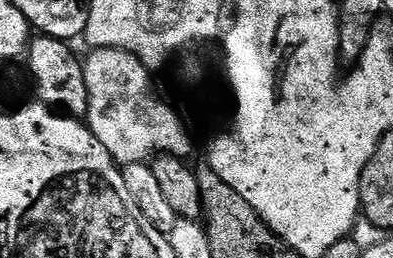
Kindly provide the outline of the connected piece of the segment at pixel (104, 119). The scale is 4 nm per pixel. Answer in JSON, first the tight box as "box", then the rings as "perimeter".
{"box":[83,48,191,166],"perimeter":[[[92,48],[90,52],[83,66],[91,95],[89,128],[112,157],[124,166],[142,165],[156,155],[190,158],[191,137],[178,111],[155,90],[152,70],[142,57],[124,49]]]}

